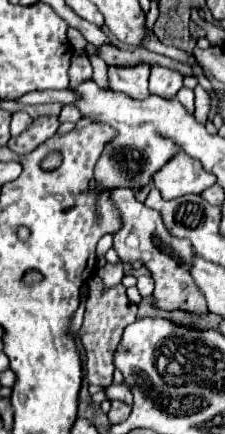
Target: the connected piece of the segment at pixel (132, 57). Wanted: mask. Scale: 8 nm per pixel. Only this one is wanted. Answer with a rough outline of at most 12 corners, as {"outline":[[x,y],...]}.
{"outline":[[102,44],[98,56],[106,64],[162,64],[180,74],[192,74],[186,64],[146,48],[124,50]]}

